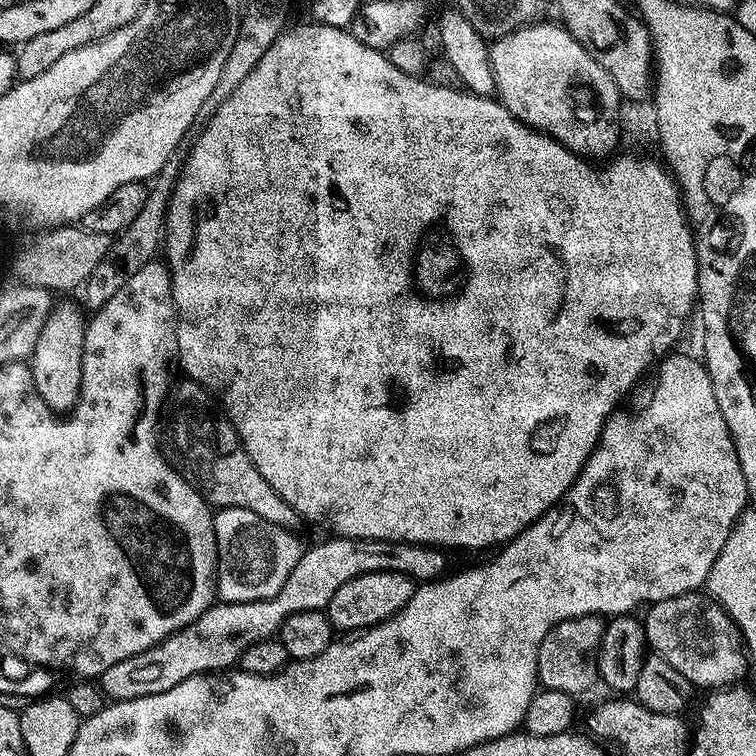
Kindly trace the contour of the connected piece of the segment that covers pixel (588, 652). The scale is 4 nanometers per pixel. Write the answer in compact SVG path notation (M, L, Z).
M599 615L575 616L569 620L558 622L542 638L542 646L538 650L537 681L545 689L566 691L572 697L579 697L579 692L588 692L598 684L598 653L604 638L605 621Z

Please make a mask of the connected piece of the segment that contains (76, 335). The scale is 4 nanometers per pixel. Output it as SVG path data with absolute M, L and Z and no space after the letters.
M57 303L38 334L38 342L30 357L32 381L46 406L57 414L69 413L80 398L82 354L86 316L76 304Z

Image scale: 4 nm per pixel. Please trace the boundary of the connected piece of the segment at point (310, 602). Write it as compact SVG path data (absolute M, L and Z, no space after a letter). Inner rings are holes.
M345 536L328 539L332 540L314 545L309 552L308 549L301 551L298 566L290 570L290 578L286 578L282 590L278 590L274 598L245 604L213 603L198 619L190 622L190 626L150 646L150 650L142 650L142 654L134 654L134 658L125 658L123 662L110 666L110 670L98 677L100 691L112 702L146 698L150 694L166 694L166 690L174 690L178 682L186 682L186 678L191 676L231 669L247 648L273 639L290 614L327 609L330 598L334 598L334 594L338 594L342 586L355 576L397 572L412 577L413 581L427 582L441 579L446 572L445 553L435 546L374 538L348 540Z

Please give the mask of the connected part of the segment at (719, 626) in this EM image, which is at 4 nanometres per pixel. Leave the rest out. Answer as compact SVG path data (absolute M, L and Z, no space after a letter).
M703 591L687 592L674 598L666 598L657 604L647 605L645 616L642 616L644 638L647 647L655 655L662 657L674 670L678 670L697 689L724 690L729 686L736 686L748 672L750 657L744 647L740 630L733 622L728 612L721 604Z

